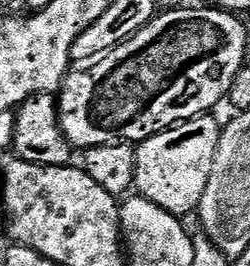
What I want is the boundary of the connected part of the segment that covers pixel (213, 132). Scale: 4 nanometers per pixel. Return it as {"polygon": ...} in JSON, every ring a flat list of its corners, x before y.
{"polygon":[[211,113,201,114,198,118,191,118,185,122,179,122,176,126,171,126,168,130,163,130,160,134,146,139,135,147,136,152,136,174,135,189,139,197,149,198,154,204,158,204,166,212,177,216,185,216,199,207,202,196,208,187,212,165,216,159,216,149,220,143,221,123,216,123,212,119]]}

